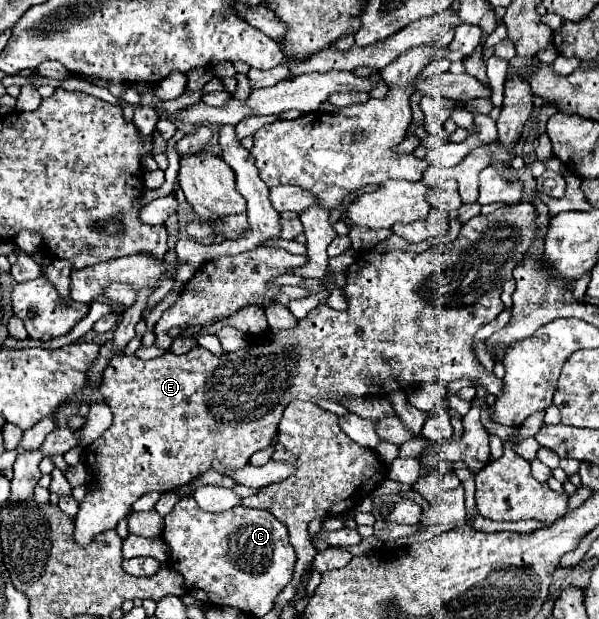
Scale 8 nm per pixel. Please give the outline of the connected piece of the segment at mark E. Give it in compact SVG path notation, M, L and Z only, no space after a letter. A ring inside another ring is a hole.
M491 213L491 215L479 215L475 219L471 219L469 223L465 223L461 227L461 235L457 237L457 241L449 243L449 245L433 245L423 253L413 253L413 251L387 251L387 253L377 253L375 249L369 251L361 251L357 255L357 261L347 269L347 281L345 281L345 301L347 301L347 309L345 311L335 311L327 305L321 305L313 311L307 313L305 319L297 321L297 325L293 329L283 329L283 331L265 331L257 337L253 337L253 341L249 343L247 349L239 349L235 353L223 353L223 355L213 355L203 347L193 347L189 353L185 355L175 355L171 351L167 351L161 357L149 359L149 361L141 361L137 357L129 357L129 355L117 355L111 359L109 367L103 373L103 383L101 383L101 395L105 397L105 403L111 407L113 411L113 425L95 441L85 449L85 463L91 467L93 475L95 475L95 483L87 487L87 495L85 499L79 503L79 513L75 517L75 541L79 545L87 545L91 543L91 539L95 535L99 535L101 531L107 529L115 529L117 523L131 511L131 505L145 493L149 491L157 491L157 493L167 493L173 491L181 485L191 483L193 479L197 479L201 473L205 473L207 469L211 469L213 461L221 461L227 467L243 467L249 463L249 457L261 449L267 449L277 433L277 425L281 421L281 415L285 411L285 407L289 405L289 401L293 399L309 399L311 403L315 403L317 399L325 399L325 401L333 401L339 403L343 397L369 397L369 395L389 395L391 391L405 391L415 383L439 383L441 387L447 387L451 381L457 379L471 379L473 387L485 387L485 391L489 395L499 395L503 381L497 379L495 375L491 375L489 371L485 371L481 367L481 363L477 361L475 353L473 353L473 337L477 333L479 327L487 325L489 321L493 321L503 309L503 301L499 299L501 295L501 285L503 279L511 279L511 271L515 267L515 263L523 261L525 253L529 251L531 243L533 243L533 225L529 225L531 229L507 229L507 213Z

